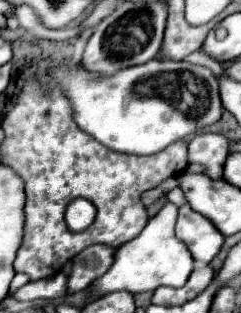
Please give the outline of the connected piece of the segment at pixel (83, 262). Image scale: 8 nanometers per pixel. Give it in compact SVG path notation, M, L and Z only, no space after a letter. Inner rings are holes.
M89 246L85 248L81 254L77 254L73 260L73 272L69 276L69 294L81 292L87 286L91 286L91 282L95 282L101 274L105 274L109 270L109 264L113 264L115 258L115 250L111 246Z

